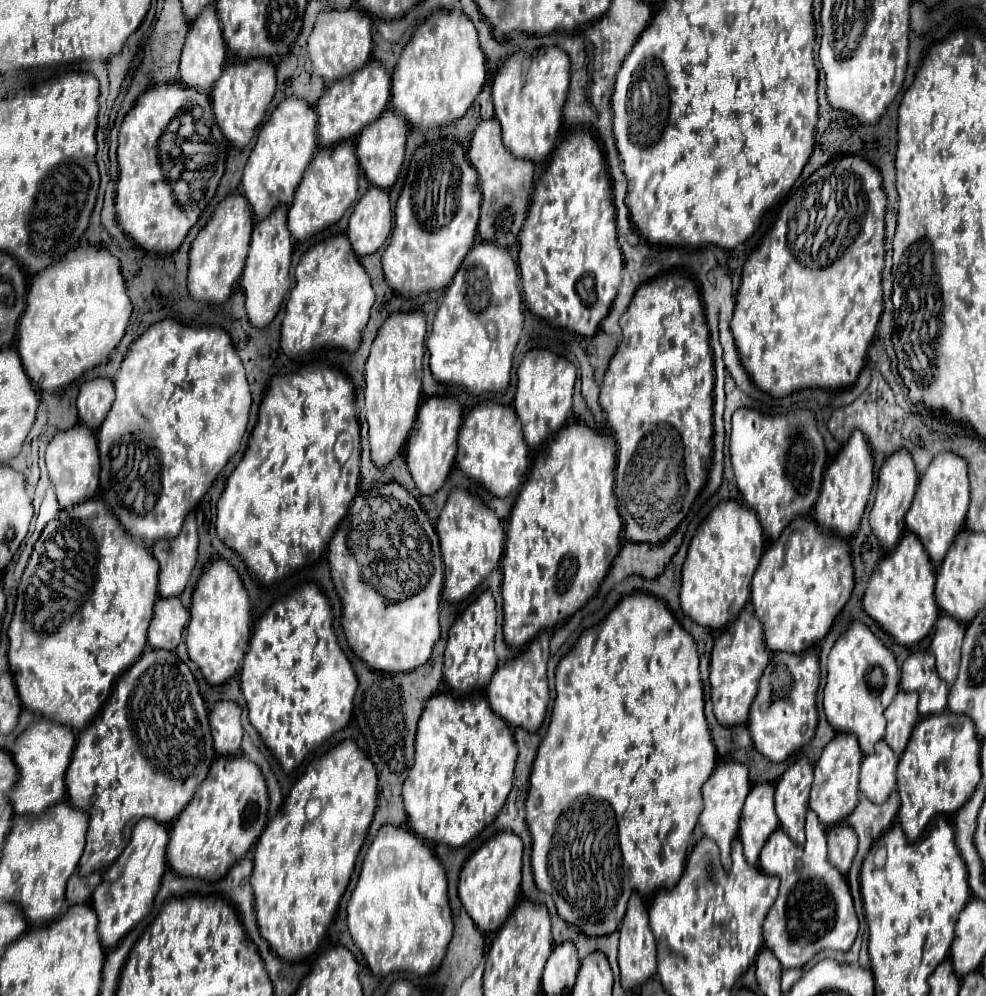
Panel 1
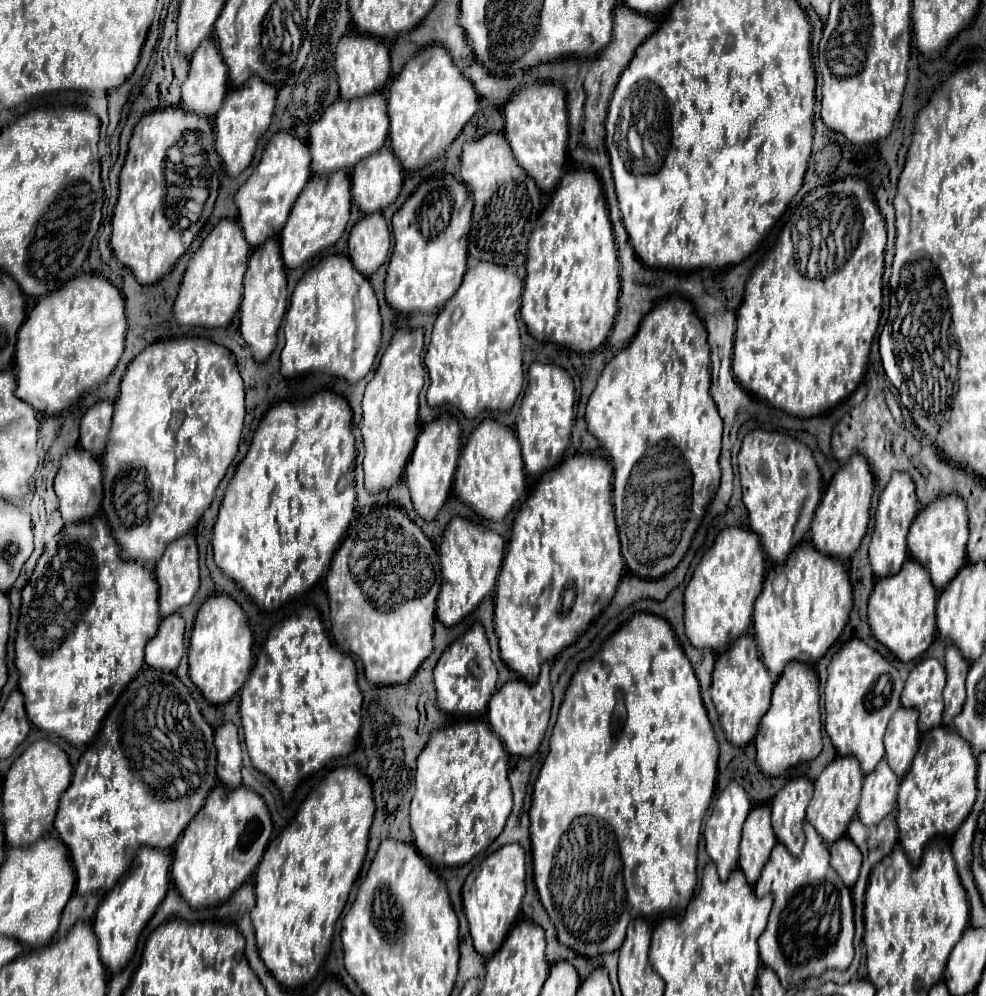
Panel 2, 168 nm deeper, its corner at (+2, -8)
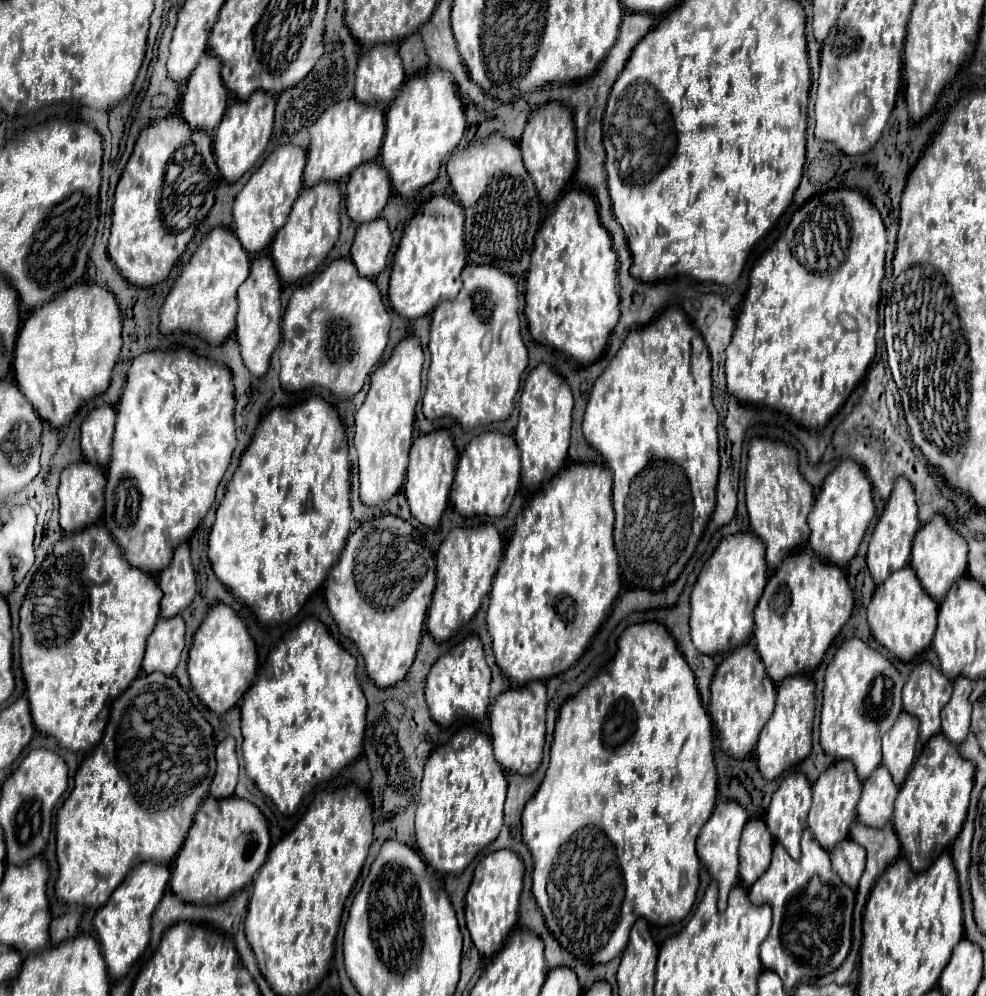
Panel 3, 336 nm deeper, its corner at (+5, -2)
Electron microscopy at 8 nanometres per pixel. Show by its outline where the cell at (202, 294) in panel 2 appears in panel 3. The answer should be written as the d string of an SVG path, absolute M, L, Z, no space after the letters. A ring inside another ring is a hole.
M218 226L210 230L198 244L180 278L172 286L160 314L160 332L170 334L176 330L194 332L210 344L224 342L236 328L236 292L248 278L250 258L248 252L238 244L232 230Z

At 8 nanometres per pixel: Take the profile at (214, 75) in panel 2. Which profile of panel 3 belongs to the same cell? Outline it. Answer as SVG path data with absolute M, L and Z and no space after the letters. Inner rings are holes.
M210 52L198 60L198 68L186 80L182 96L182 118L190 128L202 128L212 132L228 102L228 90L222 84L222 64Z

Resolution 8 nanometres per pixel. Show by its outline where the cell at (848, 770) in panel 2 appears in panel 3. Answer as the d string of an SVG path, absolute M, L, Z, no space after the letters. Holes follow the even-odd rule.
M836 760L830 768L826 768L812 786L812 808L808 814L808 828L812 836L816 836L818 844L828 852L848 838L848 828L856 818L856 804L862 792L862 780L854 772L854 764L850 760Z

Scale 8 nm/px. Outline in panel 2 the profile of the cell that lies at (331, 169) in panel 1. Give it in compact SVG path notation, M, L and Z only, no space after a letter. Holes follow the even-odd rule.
M329 174L329 178L313 178L297 198L293 214L281 232L281 256L287 268L297 268L317 256L321 250L333 246L345 232L349 222L351 190L347 174Z

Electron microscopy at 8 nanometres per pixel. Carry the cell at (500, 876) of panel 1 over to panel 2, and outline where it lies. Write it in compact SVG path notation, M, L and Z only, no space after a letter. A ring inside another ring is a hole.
M519 844L503 846L501 850L485 858L481 866L467 876L463 886L463 908L469 920L473 946L483 958L493 956L501 948L507 932L511 930L519 916L523 896L525 896L525 852Z

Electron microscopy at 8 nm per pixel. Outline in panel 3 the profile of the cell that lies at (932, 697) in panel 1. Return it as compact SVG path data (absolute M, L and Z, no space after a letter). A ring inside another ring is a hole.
M920 662L902 688L904 710L920 722L920 742L940 732L940 710L950 700L952 684L930 662Z

